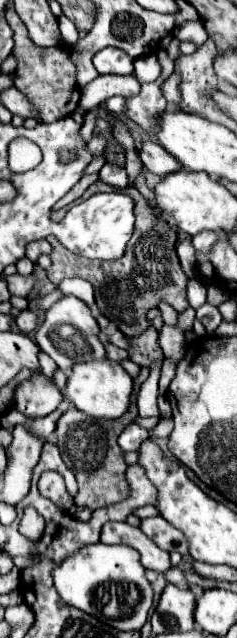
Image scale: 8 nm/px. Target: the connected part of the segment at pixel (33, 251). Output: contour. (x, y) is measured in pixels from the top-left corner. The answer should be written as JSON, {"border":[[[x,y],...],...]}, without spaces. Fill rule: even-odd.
{"border":[[[31,242],[31,244],[27,246],[27,258],[29,258],[31,262],[37,262],[37,258],[39,258],[41,254],[49,254],[49,244],[47,244],[47,242]]]}

